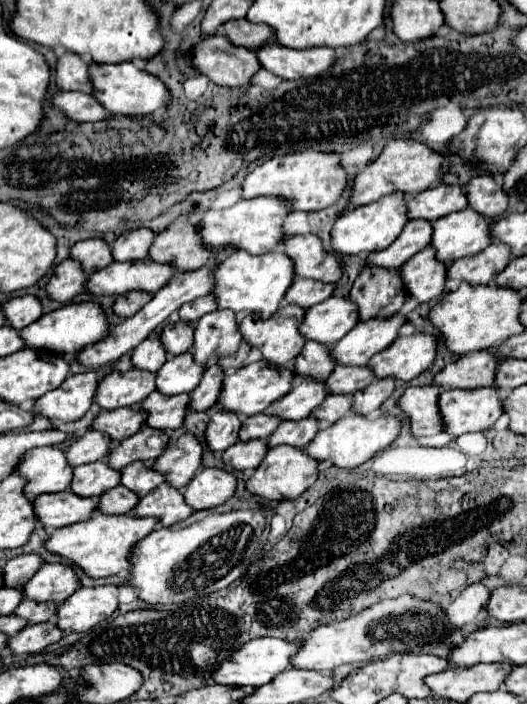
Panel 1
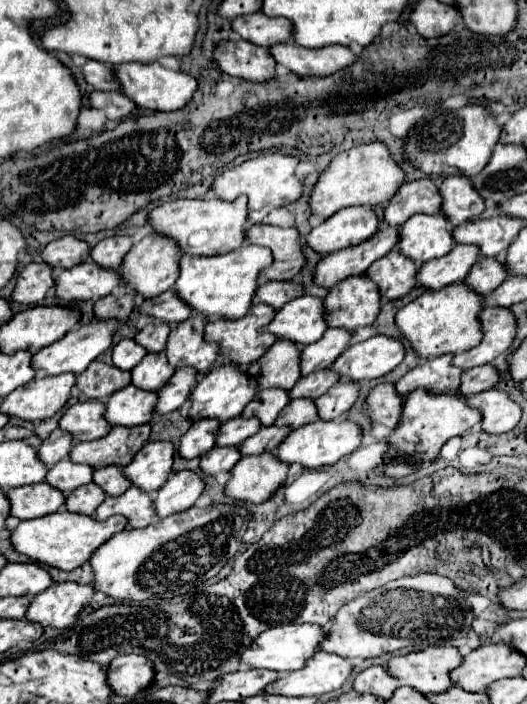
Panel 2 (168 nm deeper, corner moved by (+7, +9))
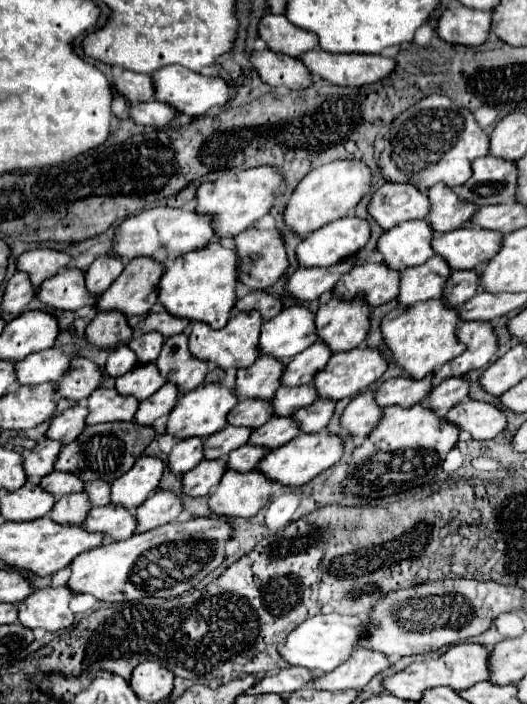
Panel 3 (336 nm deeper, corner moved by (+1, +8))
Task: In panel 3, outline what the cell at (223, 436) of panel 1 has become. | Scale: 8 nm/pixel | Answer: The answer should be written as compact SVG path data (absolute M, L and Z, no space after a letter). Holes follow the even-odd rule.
M189 437L189 439L183 439L183 443L175 445L173 451L169 453L169 469L173 473L183 475L183 473L191 471L203 459L205 459L205 455L203 455L203 439Z

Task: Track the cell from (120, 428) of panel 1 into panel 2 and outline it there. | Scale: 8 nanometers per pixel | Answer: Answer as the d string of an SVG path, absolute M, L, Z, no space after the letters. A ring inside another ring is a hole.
M97 400L77 402L65 410L65 414L59 420L59 428L67 430L75 442L101 438L111 430L107 420L103 418L103 408L105 404Z

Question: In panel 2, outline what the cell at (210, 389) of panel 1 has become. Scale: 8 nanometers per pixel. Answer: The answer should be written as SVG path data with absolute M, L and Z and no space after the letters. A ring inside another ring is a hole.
M191 368L177 370L171 376L171 382L167 382L167 386L163 386L163 390L157 394L155 412L167 414L167 412L179 410L183 406L183 402L189 398L189 392L195 384L195 376L197 376L197 372Z

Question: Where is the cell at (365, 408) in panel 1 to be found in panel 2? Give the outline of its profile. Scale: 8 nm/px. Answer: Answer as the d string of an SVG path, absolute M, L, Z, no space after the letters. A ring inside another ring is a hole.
M337 382L323 394L323 398L315 400L315 406L319 406L319 420L335 420L341 418L355 402L359 384L355 382Z

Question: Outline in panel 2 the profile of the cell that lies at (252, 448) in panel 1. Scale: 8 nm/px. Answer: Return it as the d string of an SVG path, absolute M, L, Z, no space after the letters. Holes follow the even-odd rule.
M213 446L209 452L205 452L201 456L201 462L199 462L199 468L209 474L209 476L215 476L219 472L229 472L237 460L239 460L239 450L237 448L219 448L219 446Z

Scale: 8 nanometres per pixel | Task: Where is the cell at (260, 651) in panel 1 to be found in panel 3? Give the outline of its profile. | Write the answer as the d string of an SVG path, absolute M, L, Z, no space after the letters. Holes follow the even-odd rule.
M337 613L317 615L317 617L303 621L297 629L293 629L287 635L287 641L279 649L279 655L289 665L305 667L309 671L329 673L351 655L357 639L363 637L365 631L367 631L367 621L361 621L357 617L343 617L343 615L337 615Z

